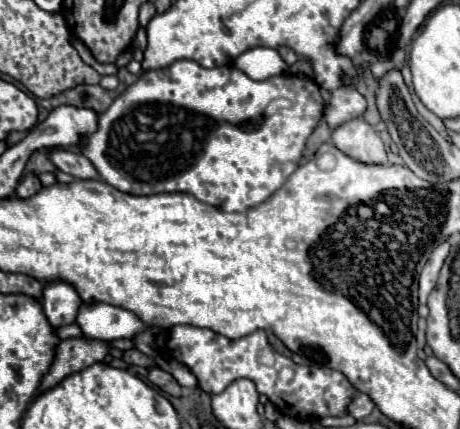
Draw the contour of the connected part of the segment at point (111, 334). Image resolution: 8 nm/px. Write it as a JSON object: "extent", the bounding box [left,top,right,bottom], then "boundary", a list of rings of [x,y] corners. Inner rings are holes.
{"extent":[76,302,148,340],"boundary":[[[96,302],[96,304],[82,304],[76,324],[84,332],[86,338],[92,340],[118,340],[118,338],[132,338],[134,334],[148,328],[142,324],[132,312],[120,312],[120,308]]]}

